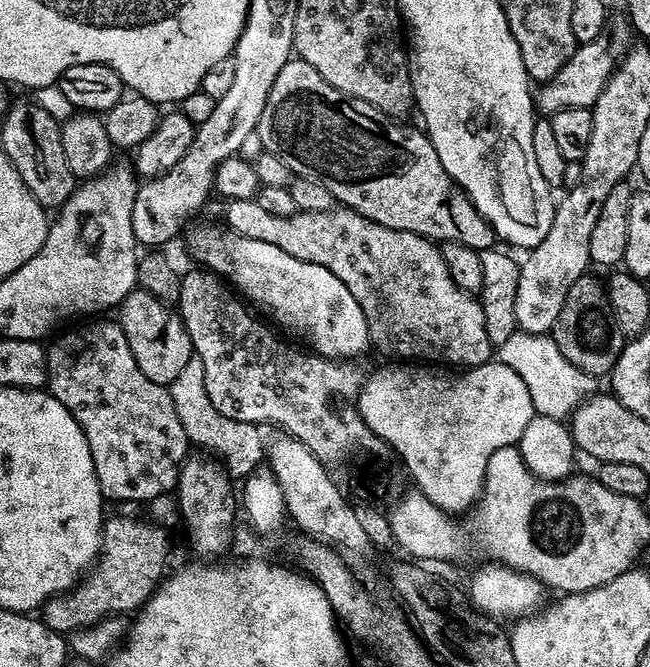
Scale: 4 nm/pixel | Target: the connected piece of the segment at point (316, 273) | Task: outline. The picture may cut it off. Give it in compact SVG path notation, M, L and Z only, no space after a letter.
M204 224L190 232L187 233L188 252L200 263L197 265L227 281L253 309L261 308L256 310L281 333L297 336L292 338L328 360L351 361L364 347L369 347L368 323L362 306L358 306L354 294L326 266L302 262L286 254L286 250L270 246L270 242L246 238L227 226Z

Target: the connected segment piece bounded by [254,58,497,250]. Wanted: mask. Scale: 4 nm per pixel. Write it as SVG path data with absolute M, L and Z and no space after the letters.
M293 58L278 70L274 84L270 86L270 98L266 98L266 110L254 133L260 139L260 148L286 162L289 173L302 180L317 180L330 190L333 201L345 208L352 208L358 214L390 226L394 230L406 230L410 234L424 236L433 242L462 242L477 250L491 248L497 243L496 232L488 225L486 218L478 214L474 202L442 167L438 150L430 142L427 132L415 128L411 123L387 116L382 110L334 90L314 66L304 60Z

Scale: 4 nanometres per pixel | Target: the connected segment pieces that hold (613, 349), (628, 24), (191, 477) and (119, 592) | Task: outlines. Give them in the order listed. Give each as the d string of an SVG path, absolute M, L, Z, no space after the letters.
M592 274L580 276L578 282L570 286L570 294L566 294L566 302L562 302L558 322L554 322L550 335L562 354L566 354L578 370L593 378L607 377L611 373L626 343L626 337L616 328L607 287L601 281L599 284Z
M613 11L609 15L608 23L589 44L577 47L576 53L562 66L554 78L543 81L535 89L534 103L541 113L551 114L558 110L570 110L571 108L593 108L598 102L598 94L606 86L606 82L614 74L614 70L620 65L620 59L628 52L634 43L634 29L632 21L623 11Z
M208 454L189 455L180 468L180 477L174 489L174 497L180 503L180 516L188 527L188 544L192 547L193 557L220 558L232 544L232 519L238 516L238 500L232 497L232 484L228 472L219 460Z
M109 515L104 522L102 551L90 571L77 583L76 587L59 595L51 596L42 609L44 624L52 632L71 634L78 628L89 628L108 616L124 616L135 613L156 591L165 575L164 563L168 560L168 536L160 528L135 520L132 516Z

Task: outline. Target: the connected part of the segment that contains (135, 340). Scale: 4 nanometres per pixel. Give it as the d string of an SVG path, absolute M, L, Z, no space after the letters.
M143 290L129 293L118 305L118 312L119 326L126 334L126 342L130 342L130 354L134 354L138 370L142 370L142 374L146 374L150 382L158 382L165 386L172 384L194 354L190 334L183 320L169 305Z

